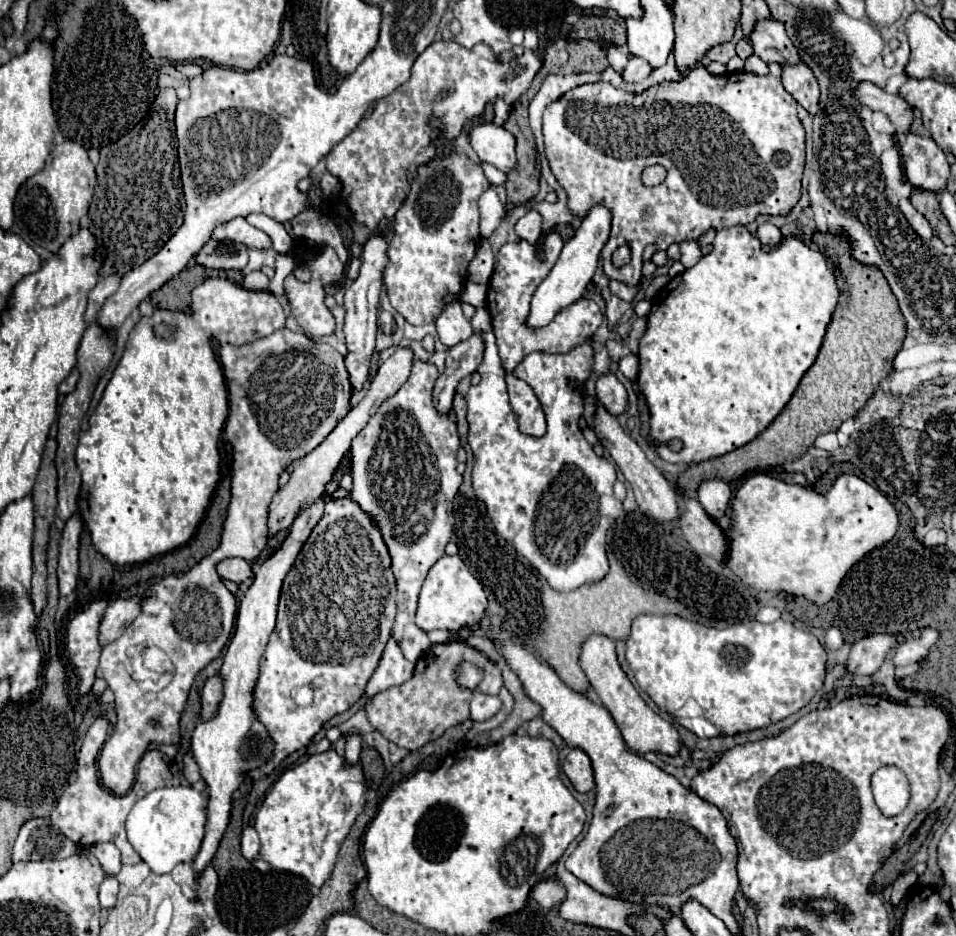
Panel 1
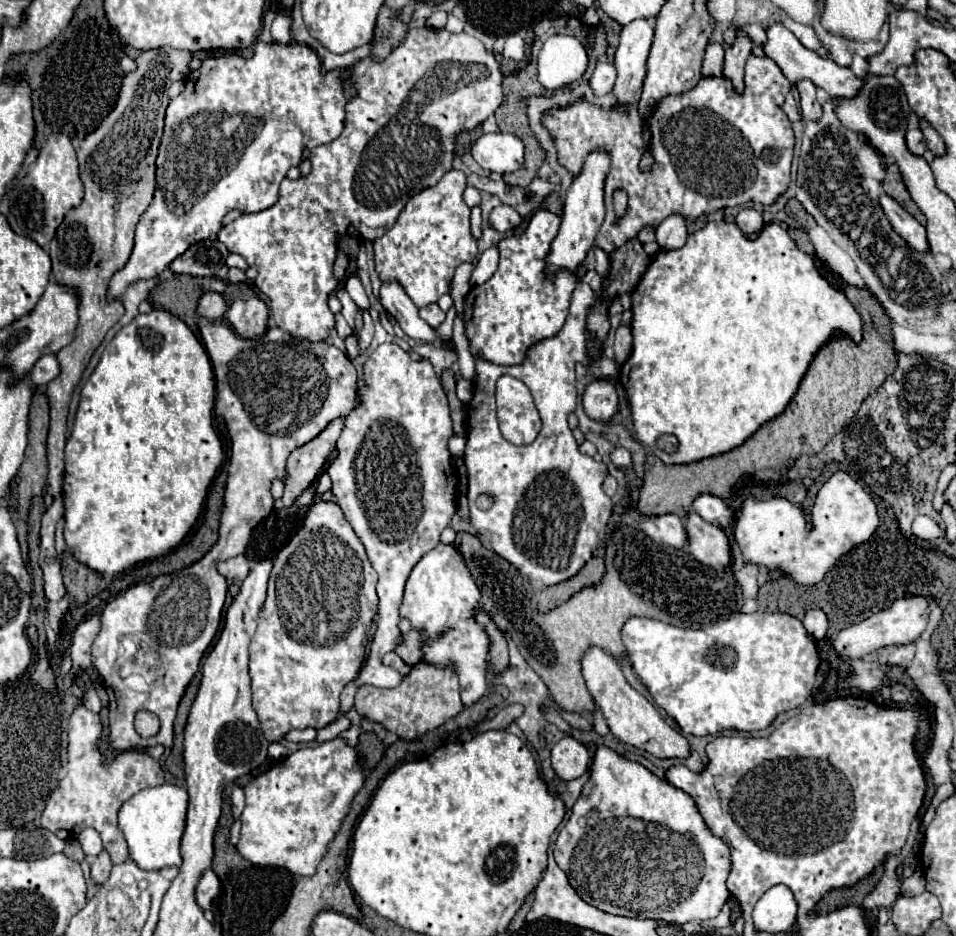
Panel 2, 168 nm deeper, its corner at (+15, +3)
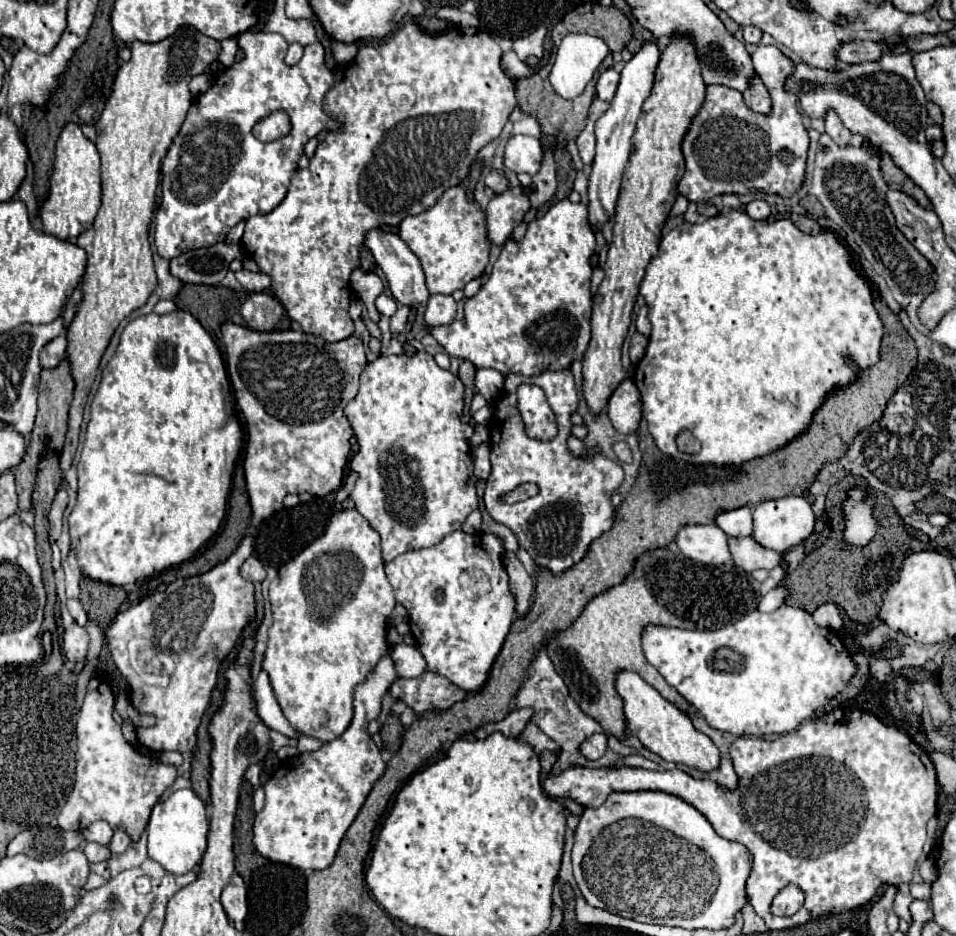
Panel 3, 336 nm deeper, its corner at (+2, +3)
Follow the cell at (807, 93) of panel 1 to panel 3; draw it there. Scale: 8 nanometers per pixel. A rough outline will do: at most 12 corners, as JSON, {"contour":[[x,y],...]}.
{"contour":[[833,111],[827,113],[825,131],[839,147],[851,145],[851,133]]}

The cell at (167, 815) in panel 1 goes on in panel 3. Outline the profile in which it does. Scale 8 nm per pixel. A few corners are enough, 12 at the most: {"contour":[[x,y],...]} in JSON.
{"contour":[[179,789],[149,819],[149,857],[183,875],[203,857],[205,803]]}

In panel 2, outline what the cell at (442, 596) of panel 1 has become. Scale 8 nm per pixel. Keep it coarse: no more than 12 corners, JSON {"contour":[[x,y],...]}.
{"contour":[[452,545],[412,569],[400,617],[422,660],[456,667],[464,707],[486,693],[480,591]]}

